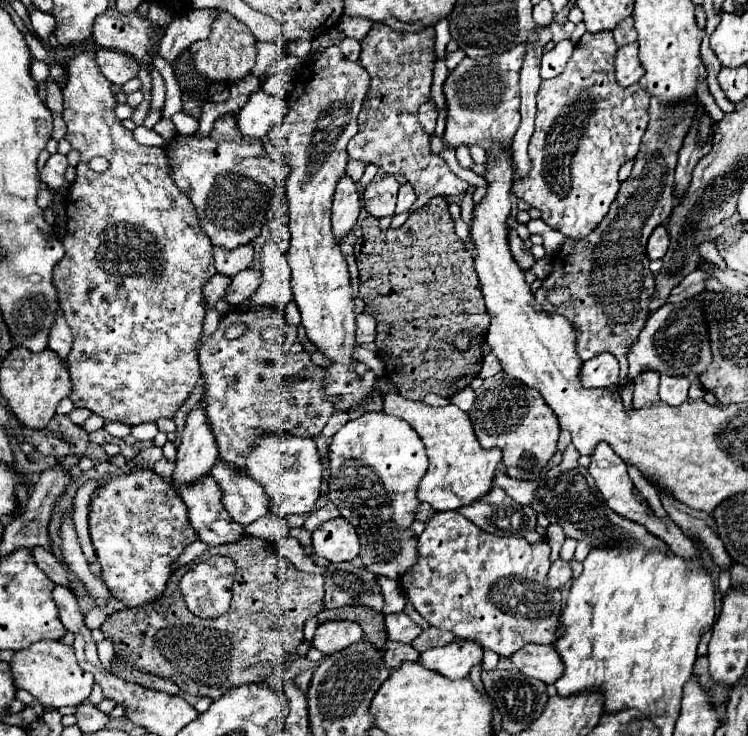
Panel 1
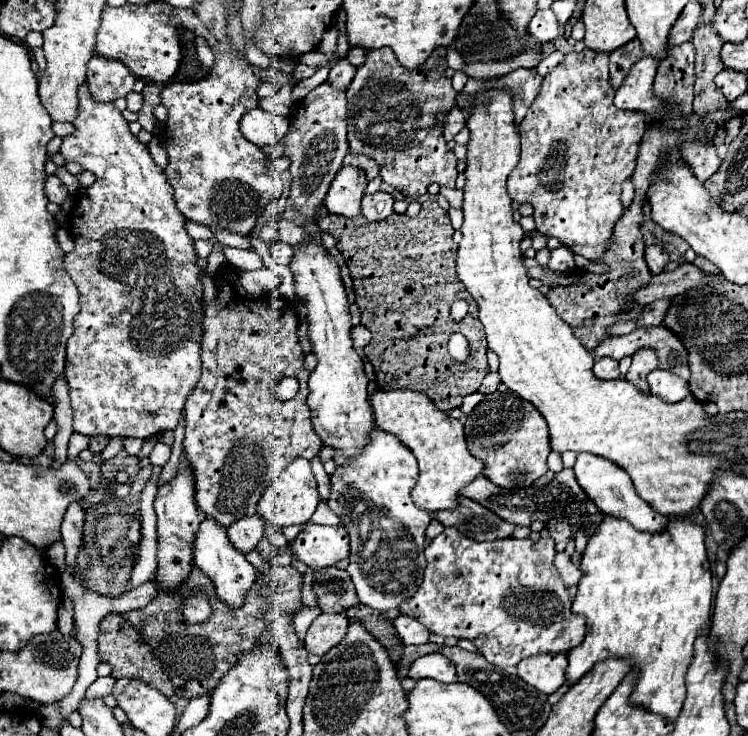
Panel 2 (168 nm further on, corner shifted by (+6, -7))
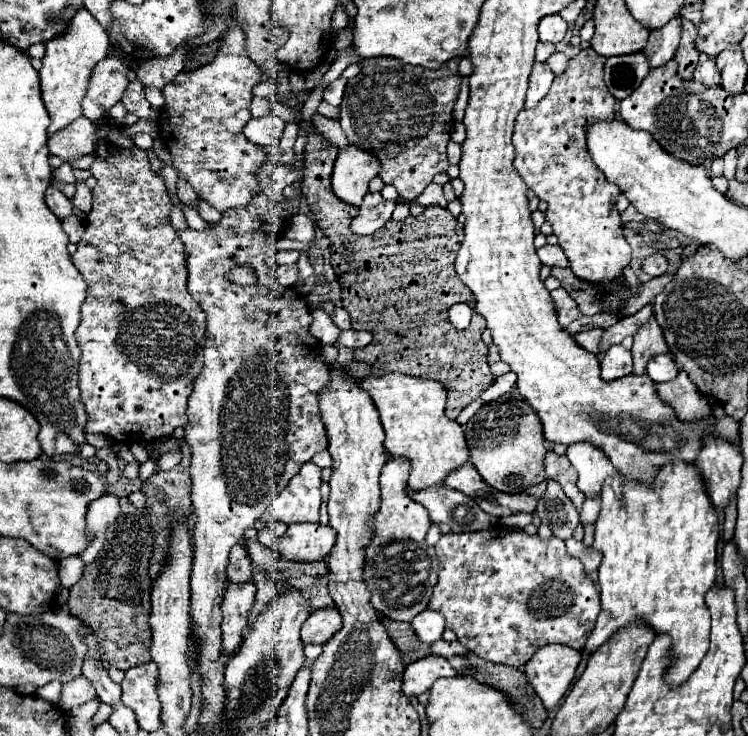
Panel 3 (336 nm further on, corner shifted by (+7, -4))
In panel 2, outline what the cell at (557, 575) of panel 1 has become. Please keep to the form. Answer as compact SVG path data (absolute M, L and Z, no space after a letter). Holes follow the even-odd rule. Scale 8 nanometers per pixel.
M565 552L557 554L555 566L557 566L557 570L559 570L565 586L577 586L577 582L581 580L581 566L573 564L571 558L569 558Z

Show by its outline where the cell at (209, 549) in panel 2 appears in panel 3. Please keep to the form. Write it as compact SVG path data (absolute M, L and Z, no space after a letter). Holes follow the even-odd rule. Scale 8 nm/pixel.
M230 579L224 581L224 599L222 599L222 647L228 653L242 641L242 633L248 627L248 613L254 605L256 585L252 581L246 583L232 583Z

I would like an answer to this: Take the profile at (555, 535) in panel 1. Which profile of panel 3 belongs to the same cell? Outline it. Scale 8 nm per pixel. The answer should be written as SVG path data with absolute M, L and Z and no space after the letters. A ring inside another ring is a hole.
M548 481L548 489L538 503L536 515L540 517L542 525L548 525L552 529L552 535L562 541L570 539L580 523L574 503L566 497L556 481Z

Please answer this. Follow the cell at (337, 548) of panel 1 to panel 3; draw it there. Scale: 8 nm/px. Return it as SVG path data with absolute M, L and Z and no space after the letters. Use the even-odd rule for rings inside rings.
M322 523L288 525L284 537L278 539L276 551L288 561L322 561L336 545L336 531Z

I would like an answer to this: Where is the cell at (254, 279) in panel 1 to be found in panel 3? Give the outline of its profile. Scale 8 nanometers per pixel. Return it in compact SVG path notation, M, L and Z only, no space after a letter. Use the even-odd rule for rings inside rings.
M278 265L272 273L274 273L276 283L280 283L280 285L284 285L284 287L290 287L290 285L298 279L298 269L296 269L296 265Z

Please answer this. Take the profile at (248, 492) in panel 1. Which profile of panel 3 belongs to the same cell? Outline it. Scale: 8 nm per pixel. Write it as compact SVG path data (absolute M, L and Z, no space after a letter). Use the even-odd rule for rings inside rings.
M240 539L230 549L230 565L228 565L226 573L228 573L228 579L234 579L236 583L252 579L252 563L250 563L250 557L248 557L246 539Z

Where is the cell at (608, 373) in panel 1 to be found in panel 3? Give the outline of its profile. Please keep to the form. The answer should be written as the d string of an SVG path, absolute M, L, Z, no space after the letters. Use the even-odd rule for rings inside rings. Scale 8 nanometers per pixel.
M612 345L608 351L604 351L600 359L600 375L606 381L620 379L624 375L632 373L632 355L622 345Z

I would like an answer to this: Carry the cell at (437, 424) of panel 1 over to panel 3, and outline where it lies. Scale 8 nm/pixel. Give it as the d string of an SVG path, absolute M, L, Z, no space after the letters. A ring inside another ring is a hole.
M392 373L386 377L368 377L360 383L372 397L386 433L384 447L392 457L408 457L412 463L408 487L422 491L442 485L442 481L458 467L468 463L468 447L462 425L444 415L446 391L438 381L416 379L410 375Z

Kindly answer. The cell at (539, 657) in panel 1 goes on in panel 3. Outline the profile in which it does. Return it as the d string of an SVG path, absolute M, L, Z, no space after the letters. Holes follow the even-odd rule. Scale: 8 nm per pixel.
M546 645L540 647L540 651L536 651L524 665L528 683L542 699L546 711L552 711L568 691L580 659L580 651L572 647Z

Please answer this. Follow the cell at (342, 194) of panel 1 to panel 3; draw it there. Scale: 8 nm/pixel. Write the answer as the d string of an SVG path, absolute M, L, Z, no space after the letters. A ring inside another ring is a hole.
M350 145L336 157L332 173L332 191L340 201L360 207L364 195L368 193L368 183L374 175L378 175L378 171L380 163L374 155Z

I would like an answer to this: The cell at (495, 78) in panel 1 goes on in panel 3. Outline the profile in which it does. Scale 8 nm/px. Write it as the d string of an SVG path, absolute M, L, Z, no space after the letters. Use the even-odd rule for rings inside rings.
M534 63L532 65L532 73L530 73L530 85L528 85L528 93L526 93L526 109L532 109L546 93L548 87L552 85L554 73L550 71L550 67L546 63Z

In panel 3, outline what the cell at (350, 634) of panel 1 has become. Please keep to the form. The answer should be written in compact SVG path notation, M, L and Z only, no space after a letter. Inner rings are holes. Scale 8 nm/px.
M334 607L332 609L316 609L304 621L300 637L302 637L302 643L324 645L340 627L342 627L342 615Z

